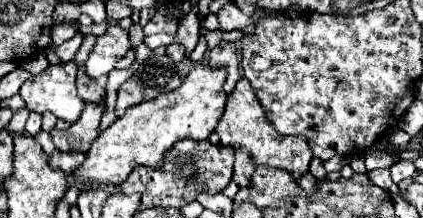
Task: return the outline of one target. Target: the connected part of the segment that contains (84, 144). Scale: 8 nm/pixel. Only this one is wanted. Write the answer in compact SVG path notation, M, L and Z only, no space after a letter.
M86 102L80 118L70 126L70 130L52 130L52 142L58 150L66 152L86 152L88 146L98 136L100 116L104 112L102 104Z

